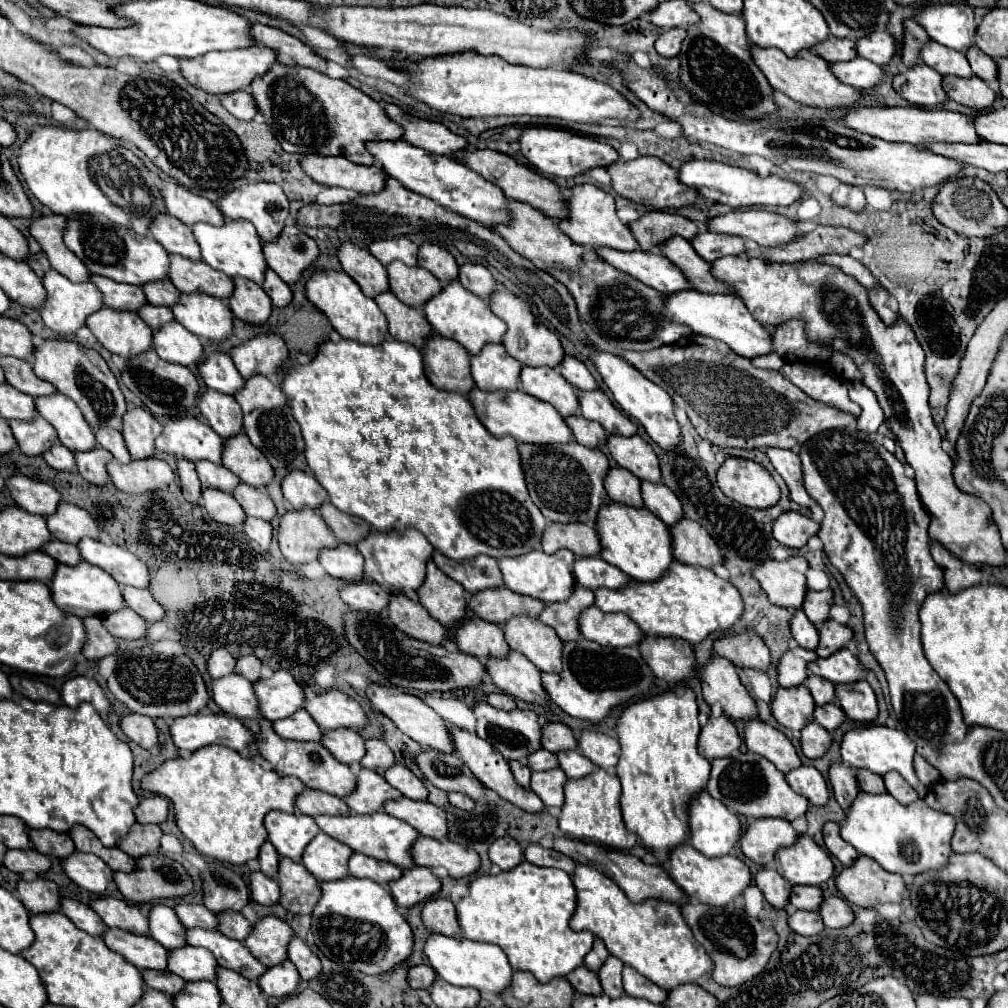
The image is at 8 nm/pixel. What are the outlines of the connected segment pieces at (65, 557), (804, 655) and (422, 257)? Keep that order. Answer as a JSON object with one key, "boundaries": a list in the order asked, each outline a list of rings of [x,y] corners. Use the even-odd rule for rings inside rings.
{"boundaries":[[[[50,540],[48,544],[44,544],[44,552],[48,556],[52,556],[56,562],[70,564],[70,566],[74,566],[74,564],[78,564],[82,560],[76,546],[66,544],[66,542],[60,542],[60,540]]],[[[794,648],[784,652],[784,656],[778,662],[778,684],[784,688],[792,688],[796,684],[802,684],[808,676],[808,662],[816,660],[816,652],[806,648]]],[[[420,244],[418,266],[432,272],[444,284],[458,278],[458,264],[454,256],[446,248],[440,248],[436,244]]]]}

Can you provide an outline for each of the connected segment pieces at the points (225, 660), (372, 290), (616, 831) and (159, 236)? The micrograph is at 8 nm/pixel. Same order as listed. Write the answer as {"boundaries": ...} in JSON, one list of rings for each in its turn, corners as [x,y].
{"boundaries":[[[[218,648],[208,658],[208,674],[212,678],[228,676],[228,674],[234,672],[234,664],[236,664],[236,658],[232,658],[232,654],[228,650]]],[[[344,242],[338,246],[338,260],[342,264],[342,270],[362,288],[368,298],[390,290],[386,268],[366,248]]],[[[596,768],[580,780],[566,780],[564,784],[564,806],[560,814],[560,830],[578,840],[596,842],[612,850],[630,850],[636,844],[634,832],[626,832],[622,812],[620,812],[620,780],[618,776]]],[[[160,214],[152,218],[148,230],[164,246],[166,252],[174,252],[190,260],[200,260],[200,246],[192,238],[190,226],[176,220],[174,216]]]]}

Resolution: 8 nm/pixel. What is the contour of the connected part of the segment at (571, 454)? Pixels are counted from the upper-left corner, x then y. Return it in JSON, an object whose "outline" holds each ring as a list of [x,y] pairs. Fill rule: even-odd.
{"outline":[[[518,442],[518,452],[524,468],[524,478],[532,502],[540,508],[550,522],[582,522],[596,526],[596,514],[600,504],[608,502],[604,490],[604,474],[608,472],[608,458],[598,448],[584,448],[578,442],[568,444],[522,444]]]}

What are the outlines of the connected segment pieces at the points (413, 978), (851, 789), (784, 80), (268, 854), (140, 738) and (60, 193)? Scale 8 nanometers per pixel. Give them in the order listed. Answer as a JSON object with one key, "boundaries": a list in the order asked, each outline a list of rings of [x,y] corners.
{"boundaries":[[[[412,966],[408,970],[406,978],[408,978],[408,984],[412,988],[428,990],[432,986],[432,982],[436,980],[436,972],[432,972],[432,968],[428,968],[428,966]]],[[[832,764],[828,768],[828,778],[830,778],[836,802],[842,806],[842,810],[848,810],[848,806],[856,798],[856,792],[860,792],[856,776],[846,764]]],[[[750,44],[750,56],[752,56],[754,64],[764,72],[764,76],[768,78],[772,88],[784,92],[786,96],[790,96],[792,100],[796,100],[800,104],[834,110],[834,108],[852,108],[860,98],[860,92],[856,88],[838,82],[834,78],[834,74],[830,72],[828,62],[810,50],[800,52],[800,56],[788,58],[788,56],[784,56],[784,52],[776,50],[776,48],[756,48],[754,44]]],[[[264,842],[258,854],[258,862],[260,862],[260,870],[270,876],[270,878],[278,878],[278,852],[270,842]]],[[[126,714],[120,720],[120,728],[122,732],[134,740],[136,744],[140,744],[142,748],[154,748],[158,744],[158,732],[156,726],[152,722],[152,718],[142,716],[142,714]]],[[[44,124],[44,126],[34,126],[28,138],[22,142],[18,152],[18,166],[30,192],[48,210],[62,216],[68,216],[72,212],[104,214],[112,222],[132,228],[130,216],[122,208],[112,204],[104,196],[104,192],[100,192],[98,184],[90,178],[88,162],[94,154],[100,154],[100,152],[108,152],[108,146],[104,144],[104,134],[100,134],[96,128],[72,130],[64,126]]]]}

